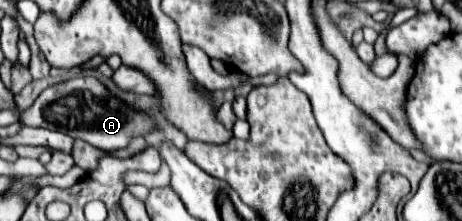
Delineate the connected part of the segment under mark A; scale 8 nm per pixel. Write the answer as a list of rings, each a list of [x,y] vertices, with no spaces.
[[[80,76],[46,88],[36,102],[20,114],[20,122],[26,126],[40,126],[64,132],[72,138],[80,138],[104,152],[114,152],[126,148],[126,144],[136,136],[146,136],[156,130],[158,124],[152,114],[136,110],[118,96],[114,96],[98,78]]]

